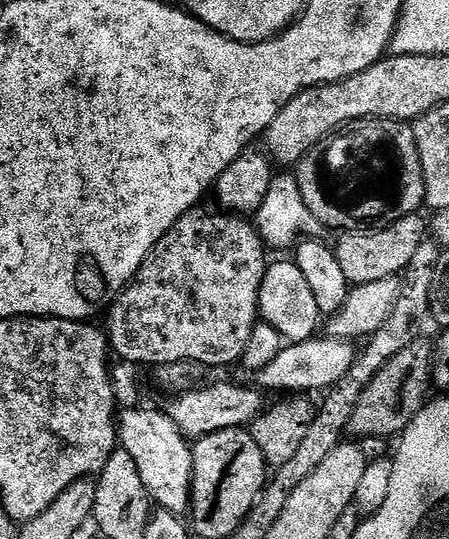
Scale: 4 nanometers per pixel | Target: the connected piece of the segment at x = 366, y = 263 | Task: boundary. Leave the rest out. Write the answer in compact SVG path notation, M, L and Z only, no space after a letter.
M420 213L408 214L393 220L390 226L382 230L360 230L345 232L335 242L335 253L339 260L339 268L343 268L343 276L353 286L375 284L375 280L387 280L404 275L411 264L411 258L418 251L421 243L427 238L427 222L421 219Z

